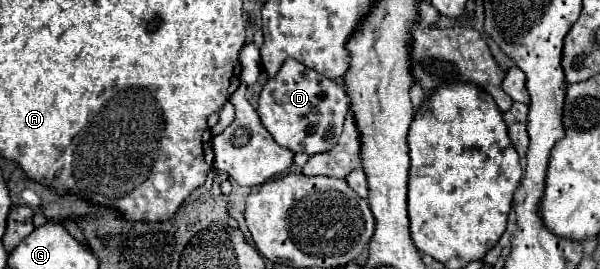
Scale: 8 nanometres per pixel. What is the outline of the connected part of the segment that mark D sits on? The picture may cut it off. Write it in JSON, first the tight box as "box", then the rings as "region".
{"box":[258,58,348,156],"region":[[[292,58],[286,60],[280,72],[264,84],[258,98],[258,116],[264,128],[280,146],[292,150],[294,154],[304,152],[314,156],[332,150],[342,134],[346,114],[348,96],[344,88]]]}

